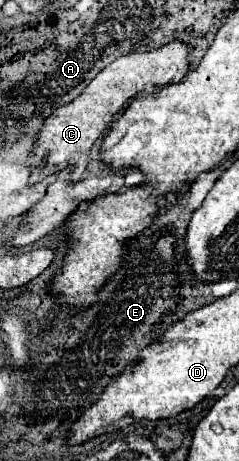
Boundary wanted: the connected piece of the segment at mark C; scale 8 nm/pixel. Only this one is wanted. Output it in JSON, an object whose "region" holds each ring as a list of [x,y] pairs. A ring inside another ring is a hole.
{"region":[[[172,40],[156,50],[150,52],[132,52],[126,54],[112,64],[108,64],[88,86],[86,90],[74,98],[72,102],[60,106],[58,110],[52,112],[52,116],[46,120],[42,130],[38,132],[36,148],[34,148],[34,162],[32,162],[32,182],[40,182],[52,172],[64,170],[68,166],[74,168],[74,178],[78,178],[88,162],[90,162],[90,152],[96,142],[96,130],[104,128],[104,132],[110,128],[110,124],[116,120],[118,112],[124,108],[128,100],[132,100],[138,92],[142,90],[152,90],[154,86],[162,86],[168,82],[178,82],[180,76],[188,72],[188,58],[192,54],[192,46],[182,40]],[[46,156],[46,166],[38,170]]]}

